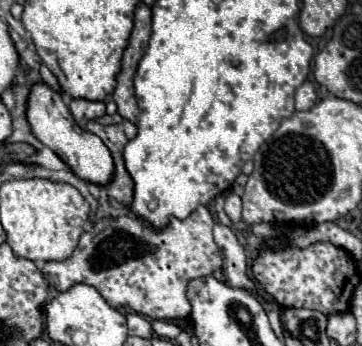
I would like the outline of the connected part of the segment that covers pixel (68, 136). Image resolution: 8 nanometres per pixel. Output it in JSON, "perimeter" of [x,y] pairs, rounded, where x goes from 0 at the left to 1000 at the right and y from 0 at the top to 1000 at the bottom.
{"perimeter":[[[122,240],[94,246],[88,263],[83,263],[83,280],[77,280],[77,350],[83,350],[83,361],[88,361],[88,384],[94,384],[127,425],[138,425],[177,471],[188,471],[188,483],[193,483],[227,523],[238,523],[238,529],[265,529],[265,535],[282,540],[282,535],[298,535],[298,529],[315,517],[315,465],[309,465],[309,448],[304,448],[298,425],[282,413],[282,402],[276,402],[271,390],[260,390],[260,384],[227,373],[227,367],[204,350],[204,338],[199,338],[188,303],[182,303],[182,292],[177,292],[177,280],[171,280],[166,269],[155,269],[155,263],[144,263],[144,257],[138,257],[133,246],[122,246]]]}

